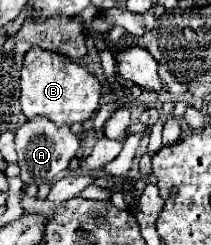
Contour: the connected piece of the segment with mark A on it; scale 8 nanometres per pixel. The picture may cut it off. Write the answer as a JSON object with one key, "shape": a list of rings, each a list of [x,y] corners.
{"shape":[[[36,116],[28,122],[24,122],[16,130],[16,152],[18,152],[18,166],[20,166],[20,178],[24,184],[46,184],[58,178],[62,174],[70,160],[76,156],[76,150],[80,146],[80,140],[70,132],[68,126],[56,126],[52,120]]]}

